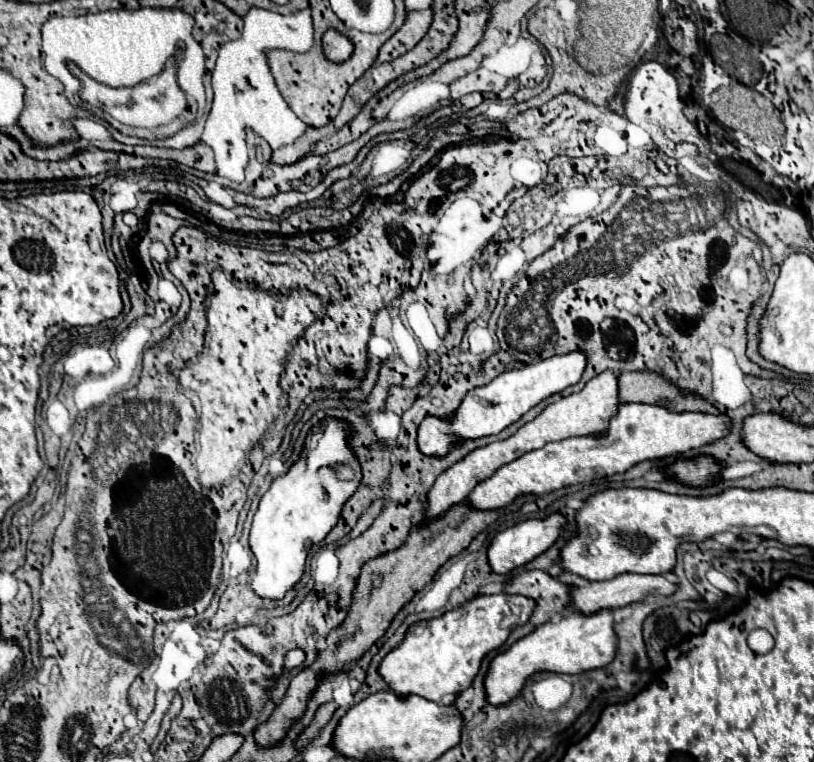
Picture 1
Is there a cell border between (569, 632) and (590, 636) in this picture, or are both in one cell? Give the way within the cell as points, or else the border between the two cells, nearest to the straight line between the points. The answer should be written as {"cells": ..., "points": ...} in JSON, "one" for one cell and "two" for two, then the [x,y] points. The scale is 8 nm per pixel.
{"cells":"one","points":[[579,642]]}

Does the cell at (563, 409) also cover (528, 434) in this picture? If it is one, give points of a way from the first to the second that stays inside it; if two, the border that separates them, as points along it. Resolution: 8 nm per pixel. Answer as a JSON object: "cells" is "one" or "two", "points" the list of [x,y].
{"cells":"one","points":[[544,417]]}

